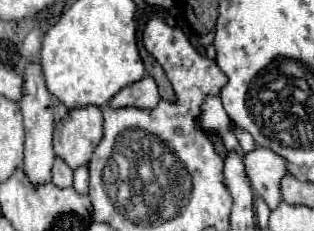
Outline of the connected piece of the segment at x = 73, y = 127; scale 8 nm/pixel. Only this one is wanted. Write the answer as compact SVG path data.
M88 105L88 107L78 107L78 109L70 109L66 117L62 117L56 123L54 129L54 151L58 157L62 157L72 169L86 165L94 153L94 147L100 143L102 139L102 111L96 105Z

